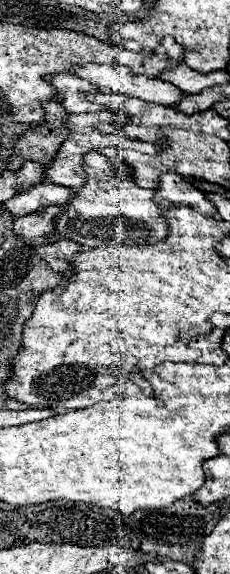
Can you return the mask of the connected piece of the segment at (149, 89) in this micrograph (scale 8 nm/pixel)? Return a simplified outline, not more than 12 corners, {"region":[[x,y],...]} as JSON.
{"region":[[85,65],[75,75],[101,91],[173,107],[185,93],[123,65]]}

